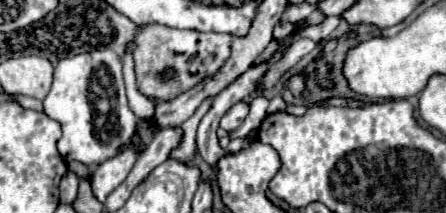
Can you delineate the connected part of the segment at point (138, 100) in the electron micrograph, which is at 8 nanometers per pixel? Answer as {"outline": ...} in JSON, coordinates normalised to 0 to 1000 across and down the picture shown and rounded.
{"outline":[[[283,254],[278,263],[278,376],[283,376],[283,441],[287,441],[287,488],[291,488],[291,516],[305,535],[309,563],[323,563],[332,573],[323,629],[332,648],[341,648],[350,620],[354,620],[354,573],[345,554],[345,507],[350,488],[332,460],[323,460],[309,423],[305,423],[305,394],[300,394],[300,347],[296,347],[296,263]]]}

